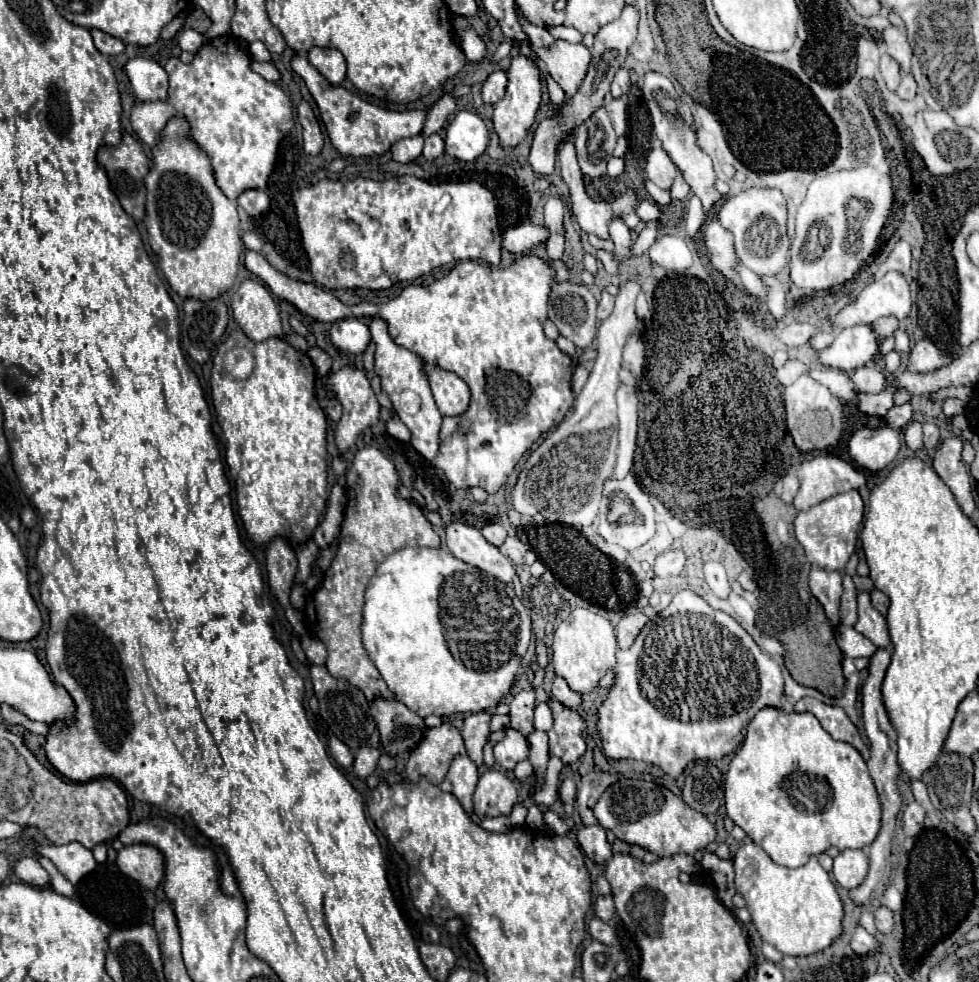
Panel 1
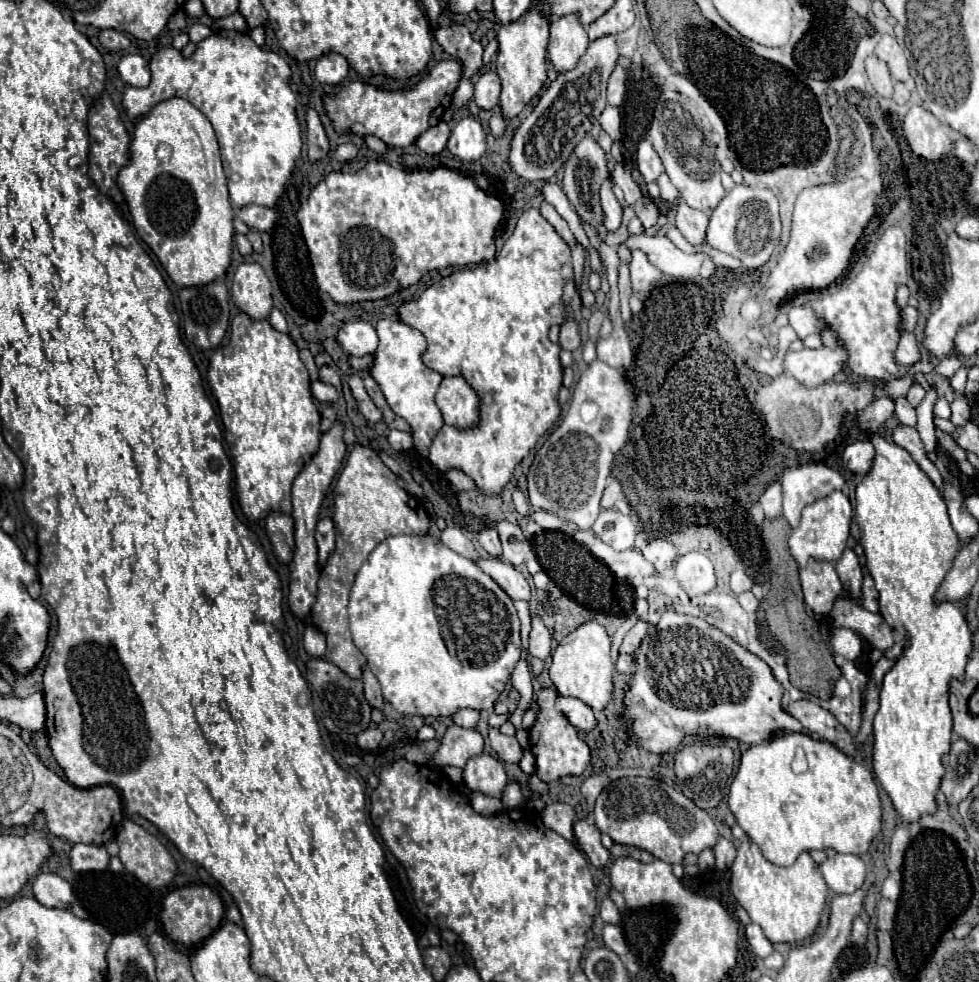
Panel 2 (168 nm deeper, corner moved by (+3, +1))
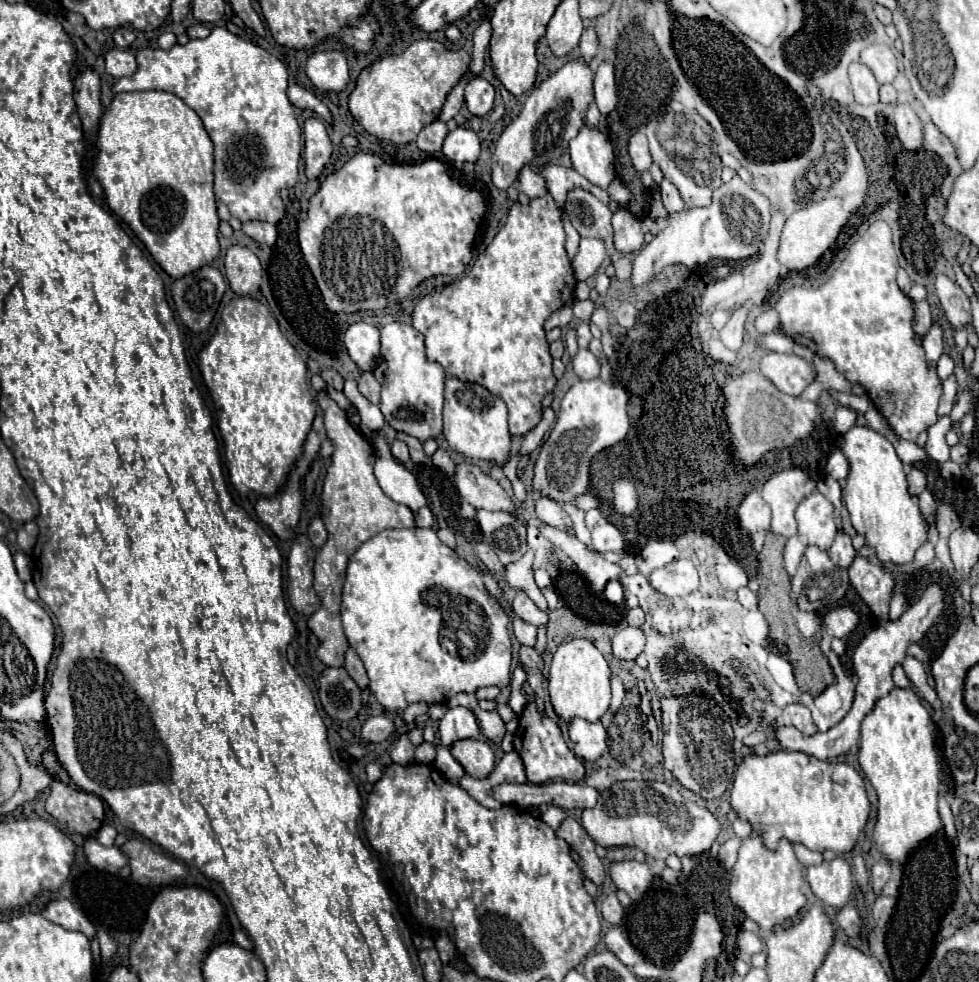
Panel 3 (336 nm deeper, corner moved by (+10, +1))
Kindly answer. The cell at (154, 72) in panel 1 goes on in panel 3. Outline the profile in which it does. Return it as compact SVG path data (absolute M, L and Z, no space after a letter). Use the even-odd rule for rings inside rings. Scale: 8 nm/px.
M110 49L106 53L106 73L110 73L112 77L120 79L120 77L128 77L136 73L136 57L130 51L124 49Z

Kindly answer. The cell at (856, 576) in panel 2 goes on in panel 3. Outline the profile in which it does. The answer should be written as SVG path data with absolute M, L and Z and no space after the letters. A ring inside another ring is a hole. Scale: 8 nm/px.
M840 531L840 533L836 535L832 547L828 549L828 555L830 555L830 559L836 563L836 567L848 569L848 567L852 565L852 559L856 557L856 551L854 551L854 547L852 547L850 537L848 537L844 531Z

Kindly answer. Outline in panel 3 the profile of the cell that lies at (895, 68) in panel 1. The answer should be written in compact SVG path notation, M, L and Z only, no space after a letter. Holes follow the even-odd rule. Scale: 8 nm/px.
M860 61L852 63L850 69L850 81L852 81L852 89L854 89L854 97L858 103L862 105L872 105L878 103L878 91L880 91L880 83L876 81L874 73Z

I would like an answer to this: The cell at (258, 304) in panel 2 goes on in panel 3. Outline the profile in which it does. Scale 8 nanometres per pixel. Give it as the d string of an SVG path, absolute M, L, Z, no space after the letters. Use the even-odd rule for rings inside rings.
M232 245L226 251L226 279L230 283L230 289L236 295L254 297L260 291L260 279L262 279L262 267L258 257L248 247Z

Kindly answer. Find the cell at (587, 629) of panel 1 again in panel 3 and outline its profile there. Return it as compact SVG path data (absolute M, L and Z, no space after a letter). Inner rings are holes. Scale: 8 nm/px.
M572 639L558 645L550 671L548 671L548 691L554 711L568 723L574 717L586 721L598 721L610 707L610 667L604 655L588 639Z

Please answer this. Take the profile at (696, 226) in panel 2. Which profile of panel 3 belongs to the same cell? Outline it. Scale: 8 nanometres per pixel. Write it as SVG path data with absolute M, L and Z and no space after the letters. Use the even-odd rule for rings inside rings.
M664 179L664 183L662 183L660 191L662 191L664 207L666 207L666 211L668 211L670 215L674 215L674 213L680 213L680 211L686 211L686 209L688 209L688 207L686 207L686 203L684 203L684 199L680 197L678 189L676 189L670 181L666 181L666 179Z

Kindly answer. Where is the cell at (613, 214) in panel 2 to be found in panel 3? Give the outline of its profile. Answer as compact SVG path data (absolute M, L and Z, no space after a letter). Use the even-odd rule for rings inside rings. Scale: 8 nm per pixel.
M584 125L570 141L574 169L592 185L608 189L614 179L614 151L606 133Z

